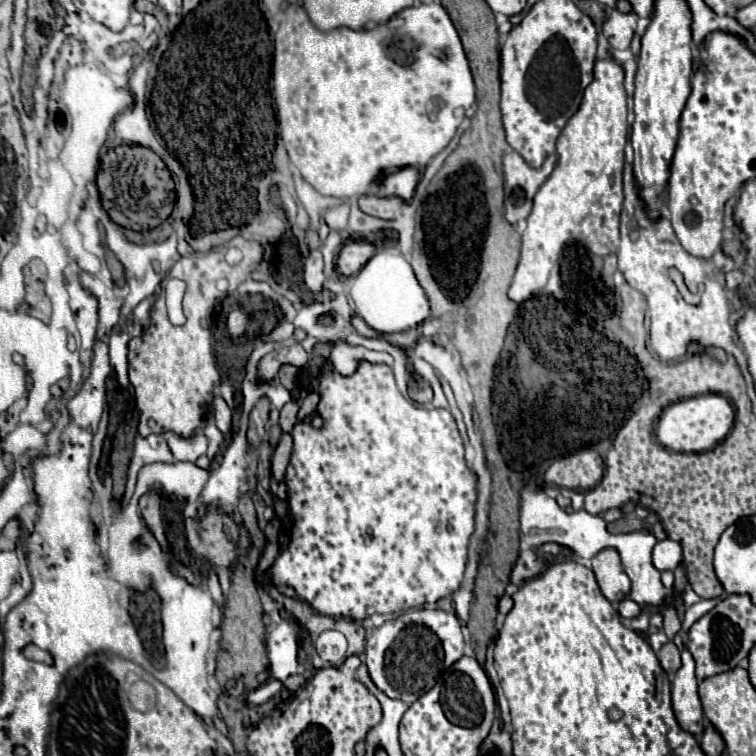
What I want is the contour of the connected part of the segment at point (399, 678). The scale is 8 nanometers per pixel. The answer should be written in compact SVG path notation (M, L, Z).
M410 610L396 620L384 622L366 638L364 662L372 682L388 696L406 704L426 694L440 674L464 654L462 628L454 612L444 610Z

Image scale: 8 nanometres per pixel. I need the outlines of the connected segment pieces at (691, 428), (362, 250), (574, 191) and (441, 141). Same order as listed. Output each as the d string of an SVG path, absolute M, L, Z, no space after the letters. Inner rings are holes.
M704 394L668 406L656 424L656 438L676 452L706 452L728 436L732 424L734 408L730 400L722 394Z
M348 242L342 246L336 268L342 276L354 276L360 272L360 268L368 262L368 258L374 254L376 246L370 242Z
M598 58L594 80L584 90L578 112L562 130L556 150L558 164L550 178L534 196L528 226L522 232L520 262L508 290L508 298L524 302L542 288L546 296L556 298L558 288L552 282L560 252L571 242L580 242L589 253L606 256L618 250L620 212L622 212L622 168L628 141L628 96L624 90L624 68L612 58Z
M290 4L284 10L282 18L284 20L282 20L280 30L274 38L274 100L276 100L276 108L278 108L280 136L284 140L284 146L288 150L292 164L300 170L302 178L316 192L320 192L324 196L334 196L334 198L358 196L360 198L360 196L376 194L380 188L380 180L382 180L384 172L406 168L406 166L414 166L414 168L426 166L438 152L442 152L448 146L448 142L452 140L452 136L456 134L456 130L464 118L466 108L472 106L472 102L476 100L474 80L470 74L466 54L464 54L462 44L460 44L460 36L456 32L448 12L440 4L420 4L418 8L416 6L406 8L398 16L390 18L386 24L380 24L374 30L358 30L358 32L354 32L350 28L336 28L330 32L322 32L310 22L306 10L298 4Z

